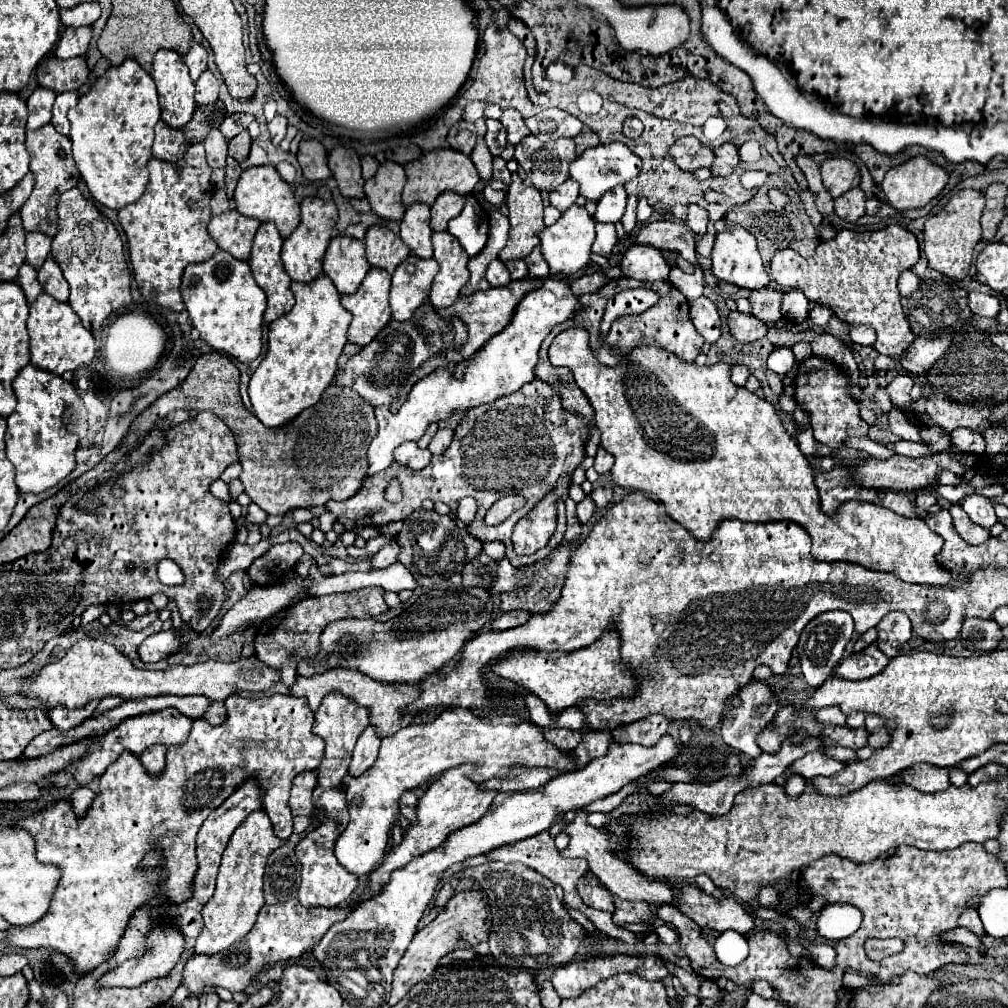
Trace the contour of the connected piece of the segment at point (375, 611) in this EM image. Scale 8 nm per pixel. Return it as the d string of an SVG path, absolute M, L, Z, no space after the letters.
M367 587L357 589L349 593L335 593L335 595L323 595L323 597L305 597L297 601L295 605L283 609L279 615L269 617L269 621L263 621L263 625L255 633L255 655L269 667L275 667L281 671L281 681L291 687L295 681L295 667L303 657L311 657L319 649L319 637L331 621L337 619L371 619L387 611L387 605L383 601L383 589L381 587Z

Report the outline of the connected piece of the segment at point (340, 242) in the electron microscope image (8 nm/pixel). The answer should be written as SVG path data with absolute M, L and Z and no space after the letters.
M337 235L331 239L323 259L323 271L339 293L355 293L369 269L371 265L365 259L363 241L347 235Z

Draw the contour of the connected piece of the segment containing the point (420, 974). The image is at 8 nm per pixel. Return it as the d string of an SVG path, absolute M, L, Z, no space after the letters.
M479 891L455 893L447 903L447 911L437 915L427 927L417 931L413 943L405 951L393 977L413 977L413 985L419 981L425 981L431 975L431 971L437 967L439 959L457 949L457 941L465 941L469 947L475 947L487 941L487 935L489 935L487 917L489 917L489 903Z

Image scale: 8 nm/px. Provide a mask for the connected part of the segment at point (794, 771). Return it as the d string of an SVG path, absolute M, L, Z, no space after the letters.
M815 749L809 751L805 757L793 761L789 765L789 775L801 775L805 781L811 781L813 777L825 775L831 777L833 773L837 773L841 767L845 767L847 761L837 761L833 757L827 757L823 749Z

